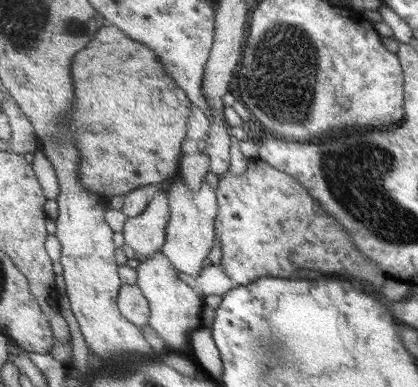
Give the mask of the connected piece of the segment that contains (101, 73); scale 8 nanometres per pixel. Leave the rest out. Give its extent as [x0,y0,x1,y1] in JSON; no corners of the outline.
[67,25,193,200]

